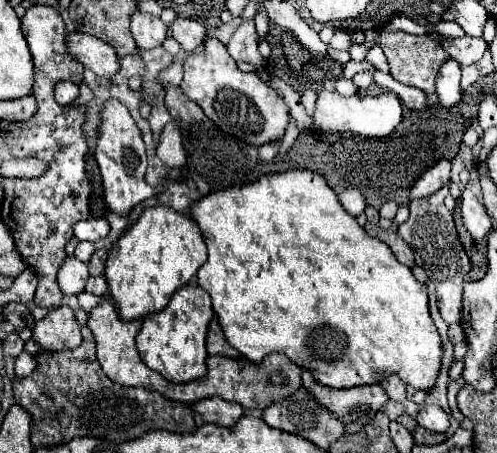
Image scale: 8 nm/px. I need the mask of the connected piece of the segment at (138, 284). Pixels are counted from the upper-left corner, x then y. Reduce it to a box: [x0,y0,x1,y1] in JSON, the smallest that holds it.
[105,206,207,320]

